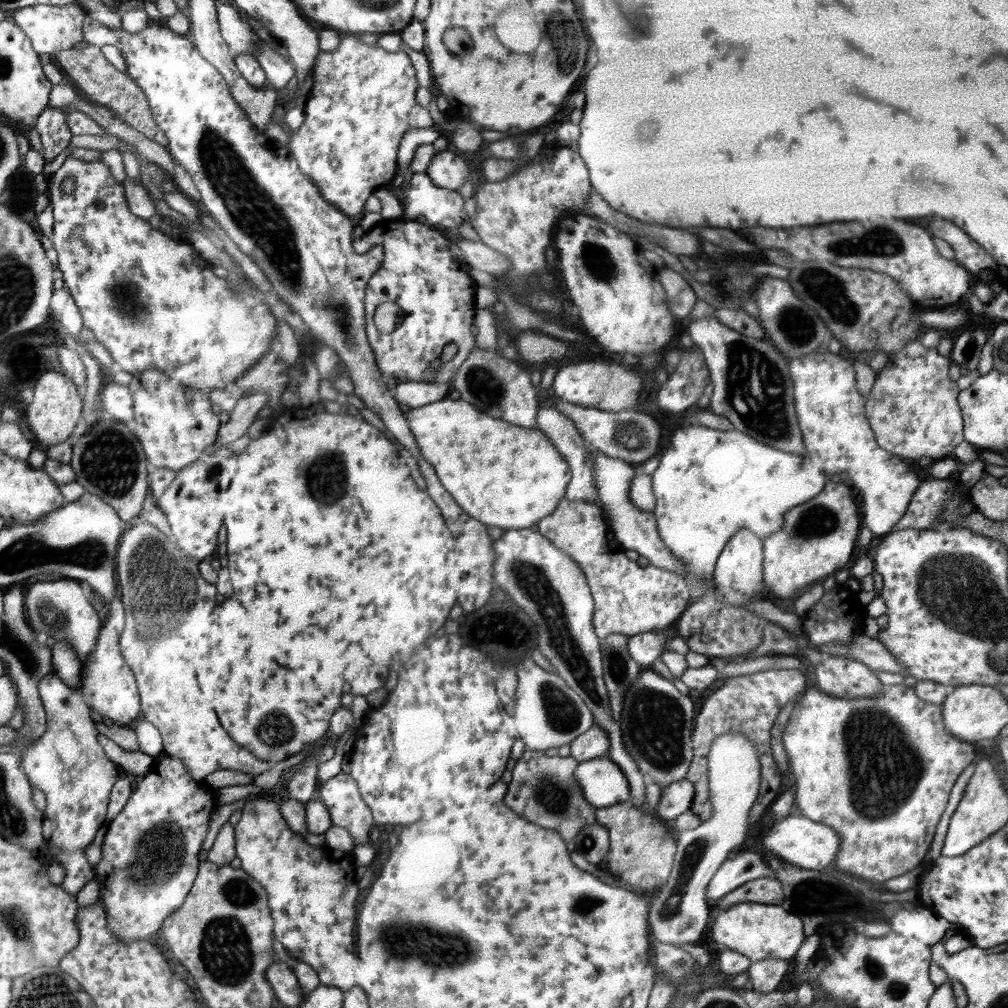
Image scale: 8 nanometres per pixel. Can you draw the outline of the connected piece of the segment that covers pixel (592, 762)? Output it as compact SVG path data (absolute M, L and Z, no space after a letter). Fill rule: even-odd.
M593 758L581 762L574 771L584 797L594 808L610 807L631 799L627 777L609 758Z

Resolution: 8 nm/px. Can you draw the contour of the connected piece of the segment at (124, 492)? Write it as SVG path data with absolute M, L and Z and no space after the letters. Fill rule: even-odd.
M104 414L88 432L76 439L72 452L70 466L77 483L114 507L123 520L124 527L136 521L148 496L150 467L142 444L132 432L131 426Z

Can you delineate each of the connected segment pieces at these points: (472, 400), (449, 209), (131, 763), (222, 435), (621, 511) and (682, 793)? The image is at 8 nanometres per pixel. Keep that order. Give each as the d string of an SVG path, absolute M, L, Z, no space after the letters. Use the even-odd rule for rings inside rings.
M474 346L468 359L454 374L450 385L451 390L460 392L460 399L480 408L480 412L488 416L496 416L498 420L508 420L510 424L522 428L534 428L534 424L537 424L539 397L530 381L528 370L518 361L502 358L496 351L484 351Z
M425 172L413 173L409 187L400 194L406 220L421 219L436 227L454 228L467 222L464 200L458 190L436 186Z
M99 734L99 743L103 746L105 755L122 770L128 772L129 777L146 776L150 769L153 767L156 759L148 756L148 753L140 749L134 752L120 748L113 740L107 736Z
M264 393L243 396L238 399L232 412L224 416L218 429L218 445L231 446L234 441L248 433L248 427L256 415L267 405L269 398Z
M592 449L591 457L593 458L597 493L599 494L601 506L606 514L606 518L613 522L610 526L612 526L616 540L626 548L626 550L636 550L639 556L648 558L652 566L669 570L678 575L682 573L682 571L685 570L685 566L680 559L673 557L669 548L662 542L658 534L656 519L653 513L642 512L639 508L636 508L630 500L630 483L634 475L639 471L639 468L625 460L606 456L595 449Z
M676 780L663 790L655 812L660 819L665 821L677 819L680 814L691 809L694 796L695 789L690 781Z

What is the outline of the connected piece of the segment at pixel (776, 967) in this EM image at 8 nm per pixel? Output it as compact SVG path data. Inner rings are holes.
M765 958L764 960L753 962L749 966L747 974L753 984L753 990L766 993L777 989L778 984L782 982L782 978L786 976L788 968L790 966L786 960Z

